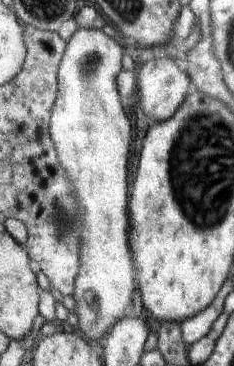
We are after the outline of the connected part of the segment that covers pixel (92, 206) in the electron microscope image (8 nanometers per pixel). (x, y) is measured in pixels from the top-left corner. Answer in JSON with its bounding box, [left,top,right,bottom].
[50,27,135,343]

